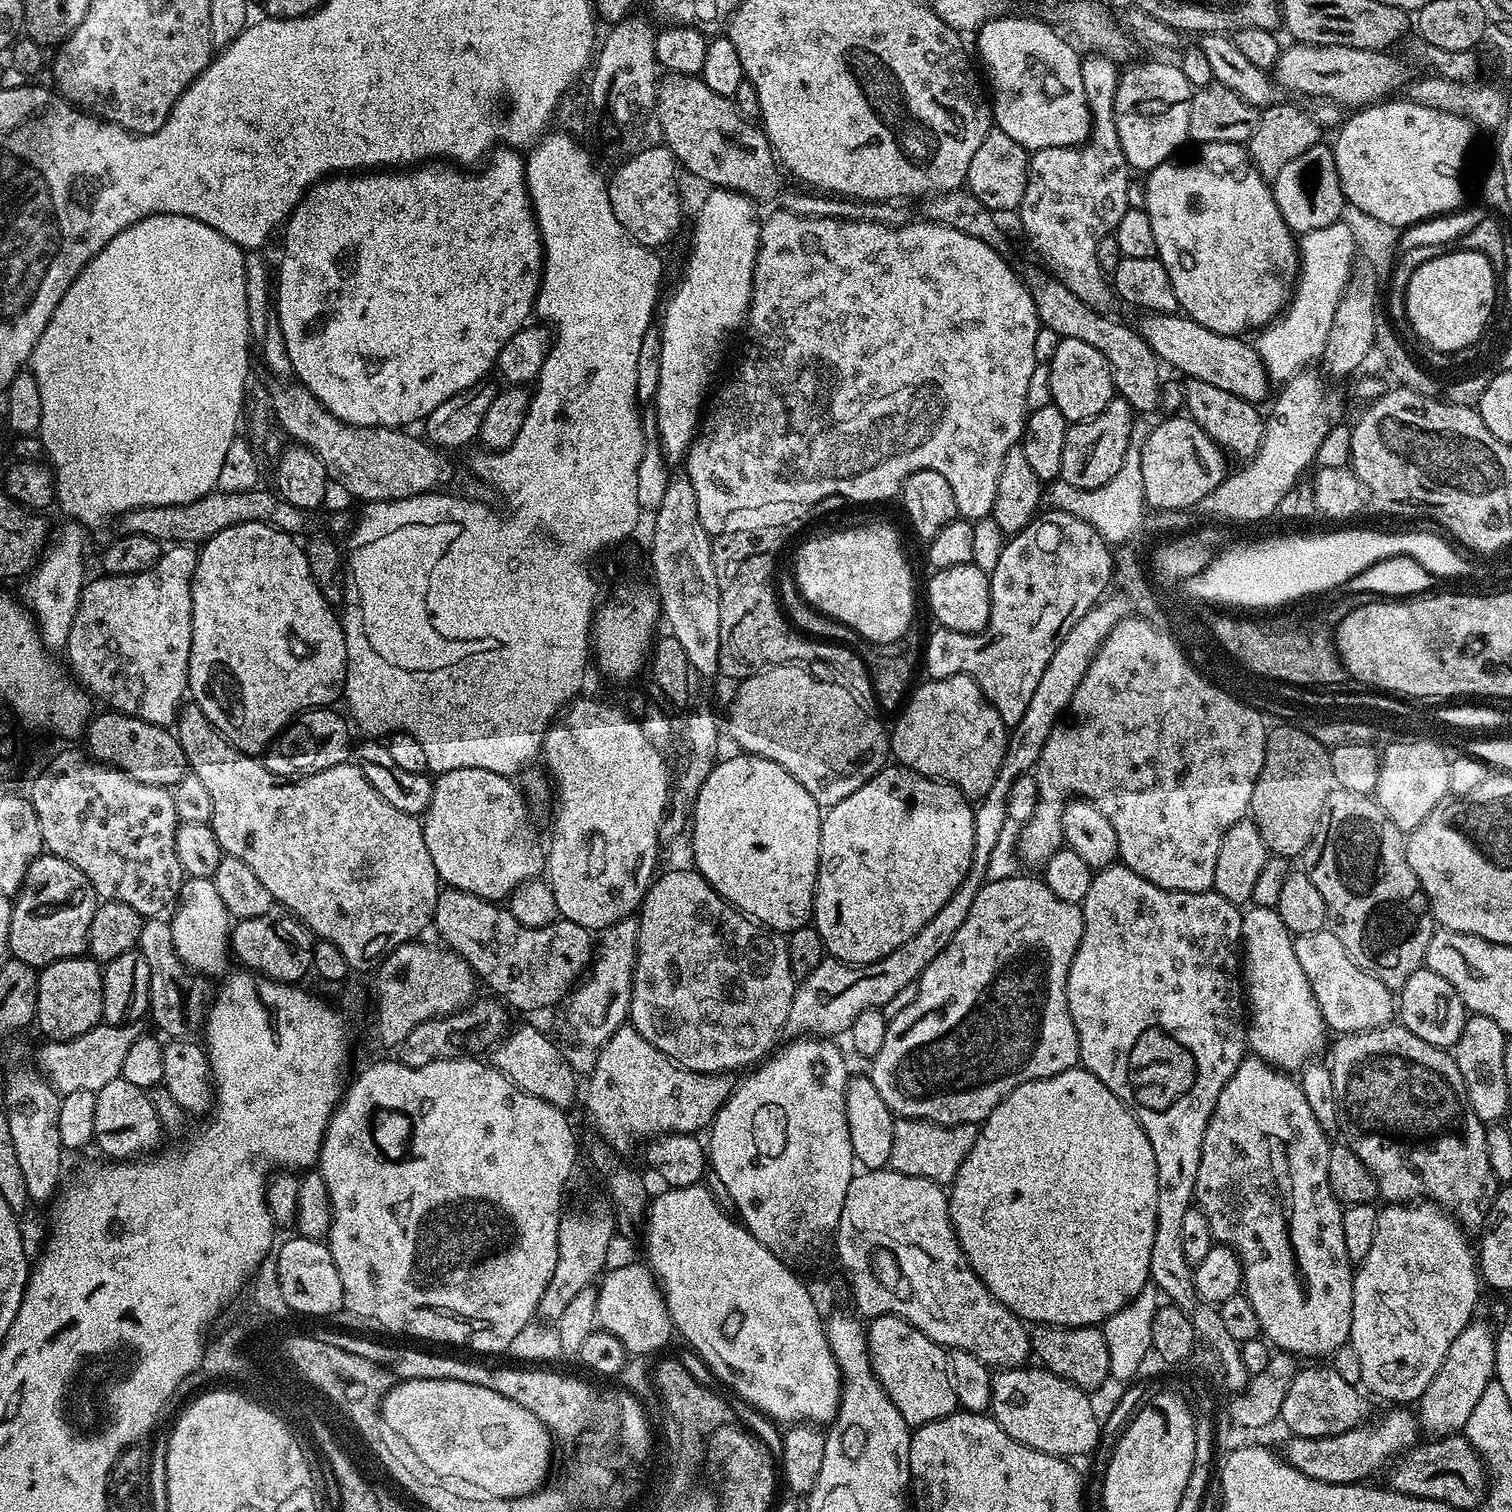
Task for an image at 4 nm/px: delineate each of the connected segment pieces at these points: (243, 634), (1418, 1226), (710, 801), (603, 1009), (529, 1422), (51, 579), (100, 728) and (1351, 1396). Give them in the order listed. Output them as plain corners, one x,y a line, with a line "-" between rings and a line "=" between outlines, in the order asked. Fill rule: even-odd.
260,521
242,522
214,534
205,541
196,557
196,569
192,575
192,641
190,642
190,666
188,667
188,692
191,699
200,707
202,714
238,750
249,754
260,754
279,737
292,723
294,717
309,709
331,705
335,696
341,695
348,659
344,641
344,625
337,609
329,604
322,590
310,574
307,551
295,535
283,532
280,528
263,524
=
1392,1202
1387,1206
1381,1207
1378,1212
1378,1226
1374,1230
1374,1243
1370,1245
1370,1254
1359,1261
1352,1278
1352,1325
1348,1339
1356,1353
1362,1366
1362,1378
1360,1384
1369,1393
1373,1392
1376,1396
1381,1396
1388,1402
1416,1402
1423,1395
1424,1391
1430,1386
1431,1380
1438,1374
1442,1366
1443,1359
1446,1358
1447,1351
1450,1350
1451,1343
1458,1338
1462,1330
1474,1320
1472,1311
1476,1308
1476,1299
1480,1296
1482,1289
1482,1277
1478,1271
1478,1256
1468,1245
1465,1229
1456,1223
1449,1213
1445,1212
1438,1204
1431,1202
=
735,754
717,759
716,765
710,770
706,782
702,782
702,790
698,790
696,806
692,810
690,817
690,836
692,832
692,860
695,871
701,872
710,882
710,886
722,899
727,900
734,908
739,908
745,916
763,924
765,928
772,929
773,932
787,934
795,928
805,927
813,919
814,901
816,898
816,871
820,865
820,822
822,819
822,809
820,805
810,798
810,794
802,787
802,782
794,778
778,762
770,762
761,756
751,754
=
629,918
599,933
590,967
558,1008
556,1028
570,1043
598,1050
618,1029
625,1027
632,1010
632,971
636,969
639,929
639,919
=
401,1380
393,1383
391,1390
384,1396
384,1403
380,1406
380,1415
386,1428
388,1424
387,1431
404,1439
409,1444
410,1449
418,1454
418,1458
432,1472
432,1475
453,1475
456,1478
464,1479
464,1481
476,1482
483,1489
487,1489
489,1495
500,1497
529,1495
531,1492
545,1487
547,1480
544,1479
547,1478
548,1467
552,1464
552,1452
554,1454
552,1433
541,1420
534,1418
534,1414
530,1414
530,1410
518,1406
518,1402
514,1402
486,1386
478,1386
470,1382
454,1382
453,1380
=
64,522
60,529
55,529
46,551
41,555
37,565
27,573
24,584
23,603
32,613
45,648
49,650
67,649
70,638
70,626
78,610
80,591
86,583
84,576
84,528
80,522
=
104,710
101,716
93,715
86,725
86,737
91,759
122,770
138,782
171,789
183,776
189,775
186,754
178,742
175,731
162,724
151,724
125,712
=
1331,1366
1324,1368
1301,1367
1296,1373
1290,1390
1286,1390
1286,1402
1282,1402
1280,1420
1289,1428
1289,1433
1298,1436
1333,1436
1365,1423
1369,1415
1365,1393
1343,1378

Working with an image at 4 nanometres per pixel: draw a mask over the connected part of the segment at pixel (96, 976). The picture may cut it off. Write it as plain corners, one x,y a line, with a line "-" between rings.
87,955
47,964
37,978
35,1027
45,1032
49,1041
73,1040
78,1034
96,1028
104,1015
104,973
101,965

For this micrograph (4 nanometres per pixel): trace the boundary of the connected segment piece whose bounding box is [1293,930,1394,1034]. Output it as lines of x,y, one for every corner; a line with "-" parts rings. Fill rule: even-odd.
1331,930
1297,936
1293,939
1293,948
1321,1008
1322,1018
1333,1033
1347,1034
1365,1032
1367,1028
1383,1028
1393,1019
1393,989
1386,987
1375,974
1358,966

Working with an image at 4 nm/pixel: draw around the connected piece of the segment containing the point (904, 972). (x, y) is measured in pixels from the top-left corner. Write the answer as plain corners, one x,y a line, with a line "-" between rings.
1121,597
1103,599
1076,623
1070,634
1066,634
1058,650
1054,650
1054,658
1050,658
1050,666
1046,666
1046,671
1042,673
1038,690
1034,690
1034,698
1030,698
1030,706
1026,706
1026,714
1022,714
1022,722
1011,729
1008,749
998,770
998,778
994,778
994,786
990,786
988,793
979,797
975,805
972,865
958,890
954,890
954,894
946,898
946,906
942,906
942,910
938,910
938,914
934,914
934,918
930,918
930,922
926,922
926,926
922,926
922,930
918,930
918,934
914,934
910,942
895,948
878,962
853,966
840,960
824,959
818,970
814,970
814,974
797,983
796,993
790,1002
790,1014
784,1024
784,1032
790,1034
789,1037
804,1038
812,1033
820,1038
836,1038
839,1037
839,1032
847,1033
858,1014
871,1008
883,1009
884,1004
894,998
894,994
900,993
906,986
916,984
926,966
930,966
930,962
934,962
934,958
938,958
938,954
946,950
950,938
954,938
962,922
966,922
966,914
970,914
970,906
974,906
978,890
986,883
988,863
1000,844
1004,824
1009,823
1008,798
1012,795
1014,782
1035,769
1042,754
1042,746
1046,746
1053,728
1057,727
1058,721
1069,711
1074,694
1096,652
1114,630
1114,626
1131,615
1127,602
1129,599

